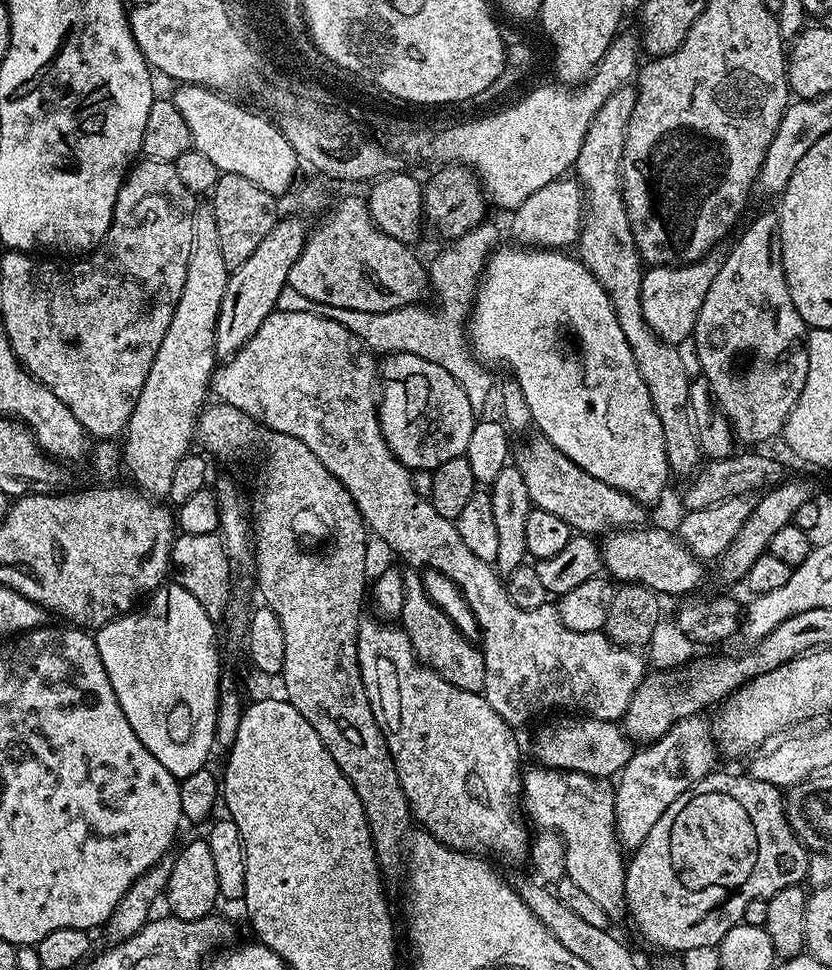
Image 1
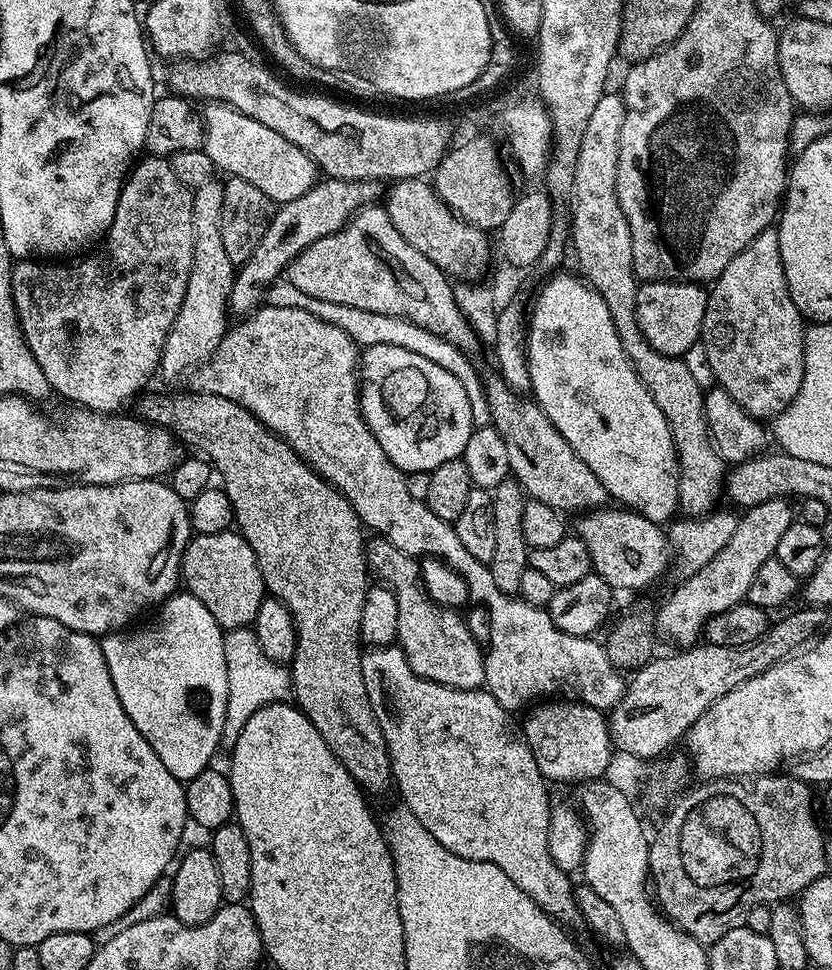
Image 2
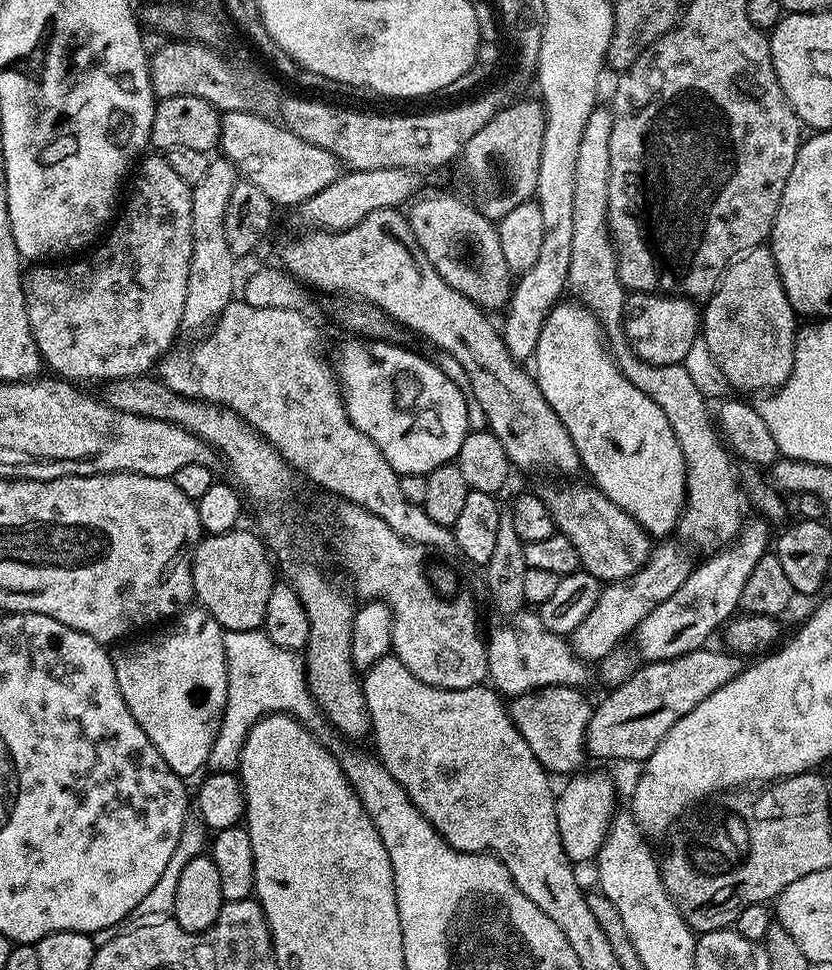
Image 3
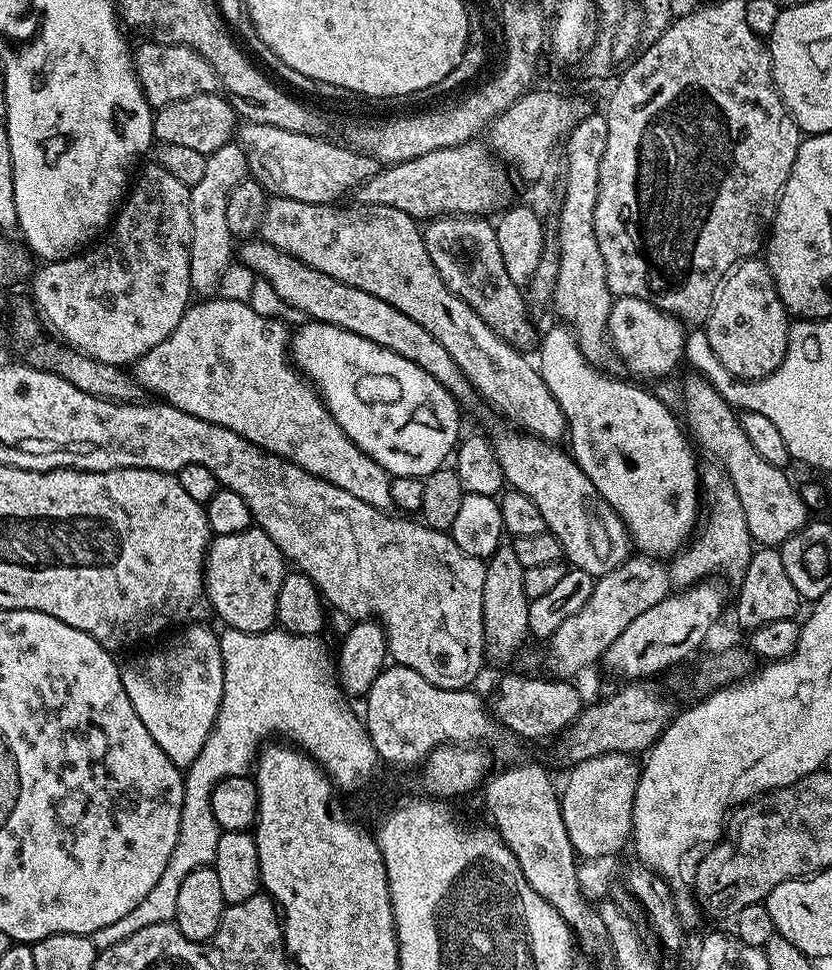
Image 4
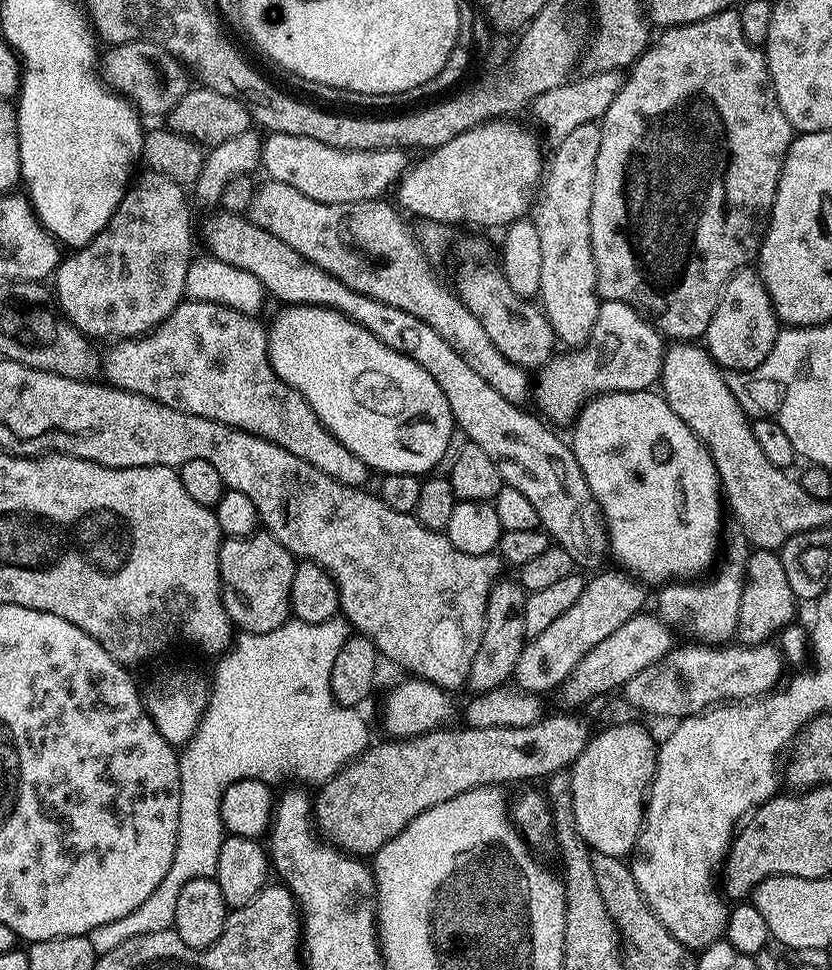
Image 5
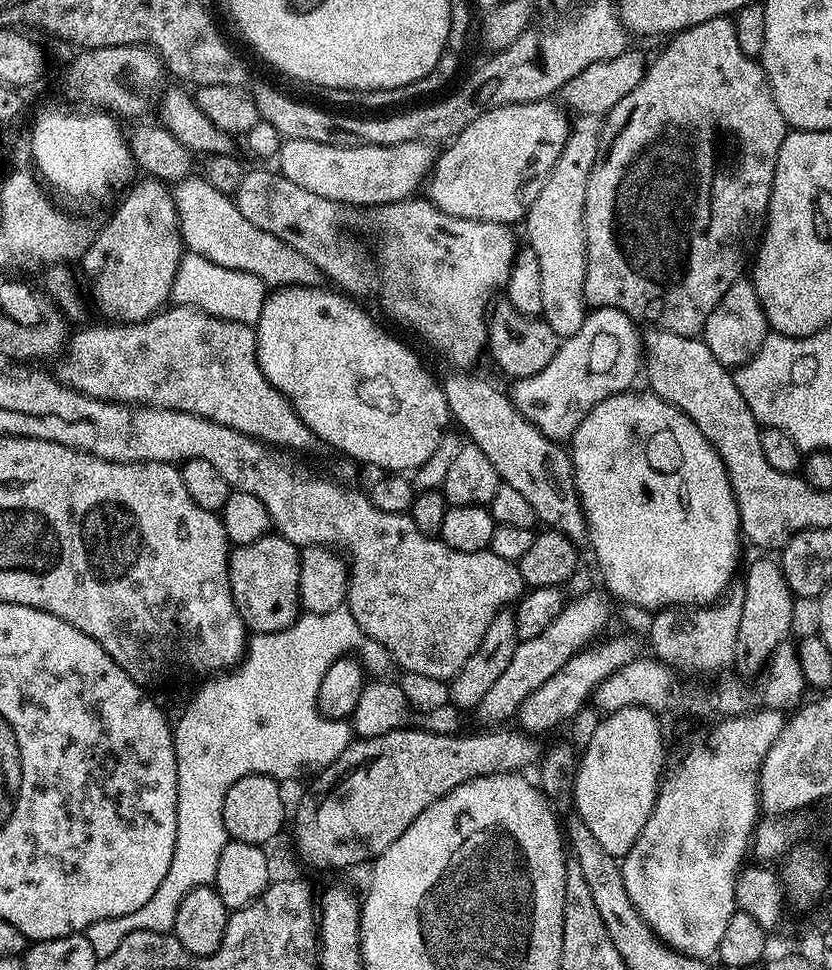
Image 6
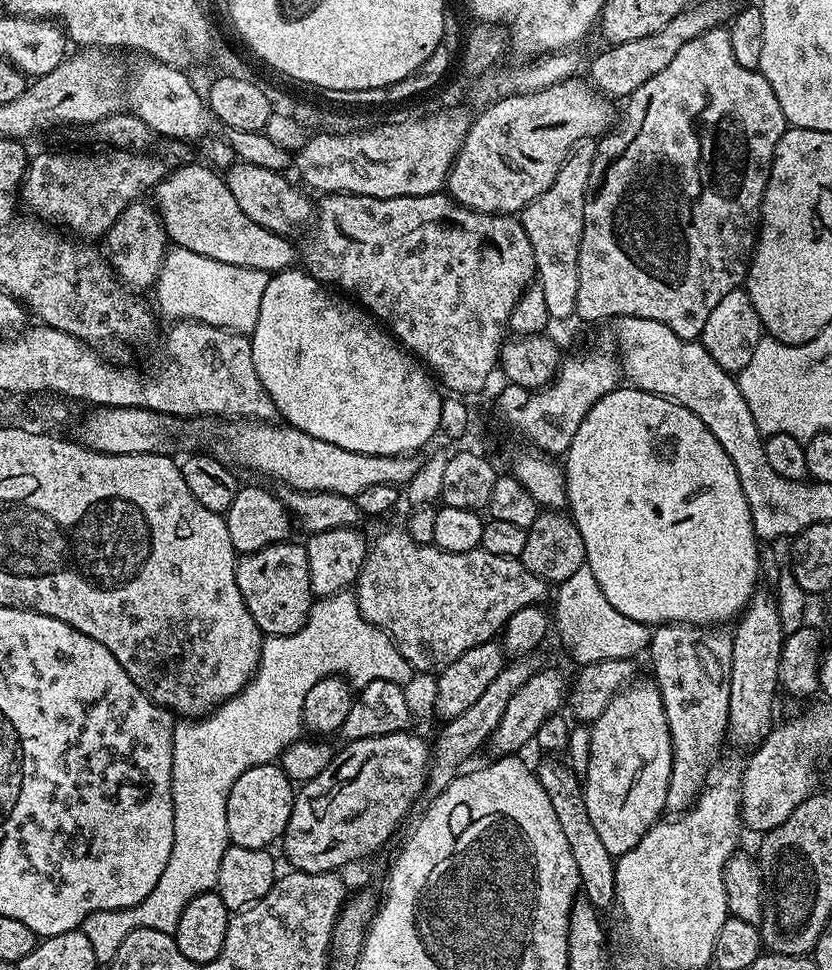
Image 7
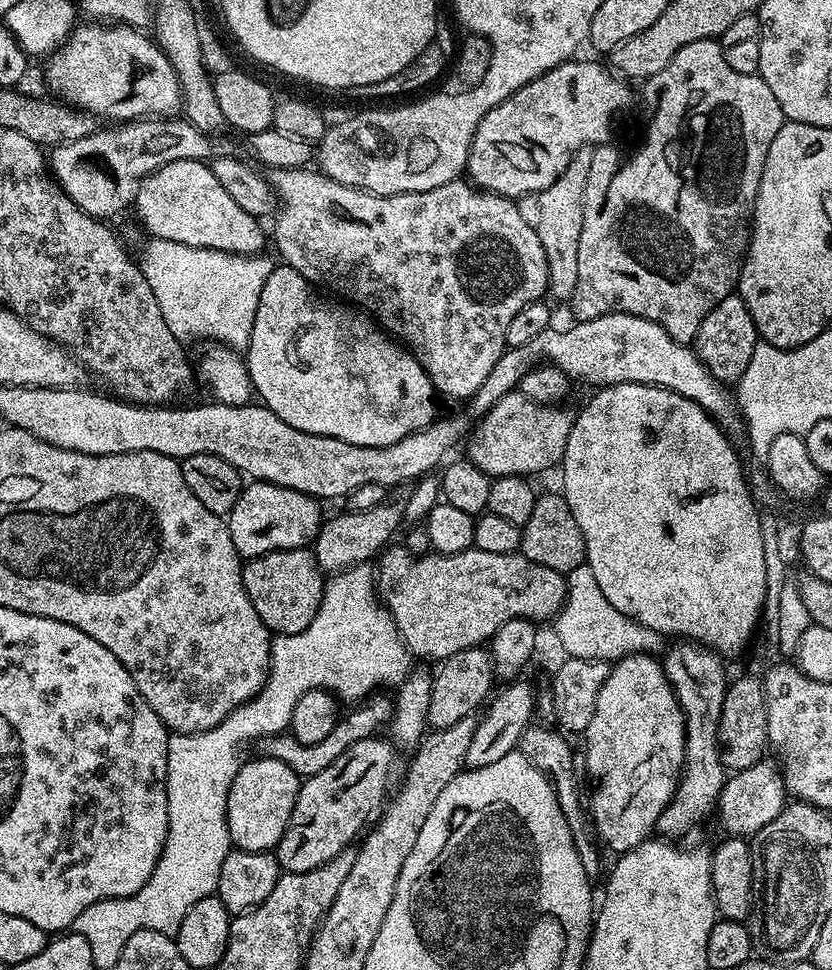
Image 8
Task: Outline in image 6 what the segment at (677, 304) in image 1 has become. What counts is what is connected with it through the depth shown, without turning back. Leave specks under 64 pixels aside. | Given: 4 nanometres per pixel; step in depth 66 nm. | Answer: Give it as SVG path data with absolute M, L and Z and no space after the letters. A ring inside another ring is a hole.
M593 308L573 336L561 339L554 358L538 374L511 381L512 405L546 438L571 441L586 414L606 398L629 391L642 376L644 345L637 321L617 308Z

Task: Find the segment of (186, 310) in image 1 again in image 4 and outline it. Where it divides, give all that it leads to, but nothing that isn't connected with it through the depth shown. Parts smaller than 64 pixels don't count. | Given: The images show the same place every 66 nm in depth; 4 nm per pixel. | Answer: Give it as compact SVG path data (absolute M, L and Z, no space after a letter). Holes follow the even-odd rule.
M229 142L208 155L202 179L190 187L190 282L197 297L211 297L219 289L224 271L233 263L234 237L226 222L226 202L230 190L249 176L246 154L239 143Z

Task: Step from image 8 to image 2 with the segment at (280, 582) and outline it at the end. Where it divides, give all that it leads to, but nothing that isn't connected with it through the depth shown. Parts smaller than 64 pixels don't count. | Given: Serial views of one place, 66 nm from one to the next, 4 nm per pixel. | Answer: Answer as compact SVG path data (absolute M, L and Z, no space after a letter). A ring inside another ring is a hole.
M229 530L205 536L193 535L180 563L180 578L183 587L225 630L246 628L255 621L258 606L266 598L266 589L262 570L258 566L258 558L254 558L254 550L250 550L250 542L241 536L239 531Z

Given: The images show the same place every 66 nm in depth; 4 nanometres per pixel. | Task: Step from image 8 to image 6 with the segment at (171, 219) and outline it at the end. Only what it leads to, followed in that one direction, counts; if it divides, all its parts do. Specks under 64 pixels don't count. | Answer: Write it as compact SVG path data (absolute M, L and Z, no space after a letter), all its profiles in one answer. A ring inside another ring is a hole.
M189 178L175 185L176 209L180 219L180 237L191 255L201 256L218 266L254 274L269 289L289 288L295 284L316 286L321 283L322 273L306 254L298 254L282 238L258 230L238 210L235 199L229 193L218 190L207 178Z

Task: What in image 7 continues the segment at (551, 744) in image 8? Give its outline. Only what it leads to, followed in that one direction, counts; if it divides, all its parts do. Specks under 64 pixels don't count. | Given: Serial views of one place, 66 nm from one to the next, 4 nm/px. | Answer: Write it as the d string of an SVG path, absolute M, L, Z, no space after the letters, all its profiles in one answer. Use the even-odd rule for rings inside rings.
M560 758L552 759L556 760L544 760L540 765L535 765L534 771L550 798L550 806L554 806L554 814L558 814L558 823L562 825L566 843L570 845L570 854L574 854L574 866L578 866L580 892L583 893L586 899L588 899L597 910L605 910L604 908L608 907L611 909L616 895L616 888L614 886L616 860L610 854L610 850L606 850L606 845L602 843L602 838L598 838L597 832L594 831L594 826L590 822L590 814L586 814L586 802L584 801L581 777L579 775L575 776L575 774L560 761Z

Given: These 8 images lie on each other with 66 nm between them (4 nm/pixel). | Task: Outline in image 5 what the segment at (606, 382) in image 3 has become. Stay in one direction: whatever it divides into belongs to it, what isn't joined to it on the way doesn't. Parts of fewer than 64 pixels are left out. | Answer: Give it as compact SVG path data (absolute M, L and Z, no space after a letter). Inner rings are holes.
M652 390L642 392L605 392L602 396L592 397L584 405L584 409L581 410L580 415L574 421L576 433L570 436L570 447L578 458L578 466L582 466L582 474L594 494L597 506L600 507L600 515L604 517L604 527L608 533L608 547L611 555L613 557L616 555L616 560L620 563L617 565L645 585L656 584L655 586L663 586L673 578L699 577L701 574L707 573L710 565L717 559L718 545L722 540L722 532L720 536L722 489L720 487L720 475L714 466L714 458L710 458L708 447L697 438L694 430L690 430L690 426L686 426L686 422L682 422L682 418L678 418L678 414L674 414L674 410L670 410L667 399L660 394L655 396L654 393L655 391Z

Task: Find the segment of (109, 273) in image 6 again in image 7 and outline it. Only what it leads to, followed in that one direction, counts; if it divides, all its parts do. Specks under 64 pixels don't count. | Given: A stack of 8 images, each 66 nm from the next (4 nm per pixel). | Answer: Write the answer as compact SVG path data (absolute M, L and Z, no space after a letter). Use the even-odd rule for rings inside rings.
M137 202L126 206L126 210L118 214L114 226L110 226L106 237L106 259L112 265L117 280L129 290L151 289L155 285L164 261L164 253L170 244L164 233L164 223L160 221L160 213L151 203L144 203Z

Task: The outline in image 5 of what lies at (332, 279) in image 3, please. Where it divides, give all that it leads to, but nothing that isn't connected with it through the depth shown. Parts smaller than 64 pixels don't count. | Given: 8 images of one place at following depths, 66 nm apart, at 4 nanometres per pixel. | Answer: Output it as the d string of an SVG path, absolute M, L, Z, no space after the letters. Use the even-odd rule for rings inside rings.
M271 178L265 181L248 201L246 216L253 224L274 234L274 238L282 238L282 242L298 250L302 258L346 282L350 290L398 306L398 310L406 310L406 314L414 314L414 318L422 318L422 322L434 326L434 330L438 330L438 334L442 334L442 338L446 338L446 342L478 370L478 375L502 394L502 398L519 405L525 403L527 396L529 399L529 373L510 363L502 350L490 342L486 330L482 330L482 322L470 314L451 287L440 285L439 278L428 265L431 264L429 257L424 255L417 233L408 229L405 217L391 203L388 205L387 199L327 204L306 198L306 194L284 182Z

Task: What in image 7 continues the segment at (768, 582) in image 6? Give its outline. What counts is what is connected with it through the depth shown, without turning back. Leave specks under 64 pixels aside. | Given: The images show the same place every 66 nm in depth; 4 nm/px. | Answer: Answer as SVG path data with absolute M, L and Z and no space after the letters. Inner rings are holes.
M757 590L748 599L748 606L735 621L732 638L732 669L730 670L730 714L727 735L740 744L758 746L774 727L772 707L780 688L780 655L785 632L779 618L779 606L771 591Z

